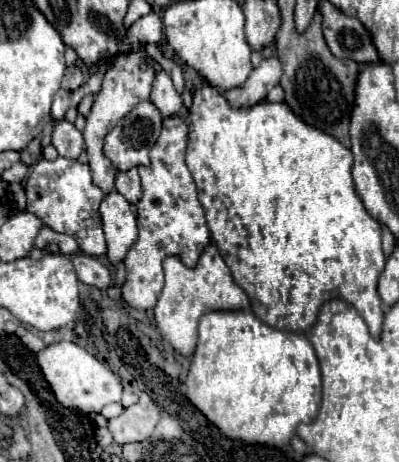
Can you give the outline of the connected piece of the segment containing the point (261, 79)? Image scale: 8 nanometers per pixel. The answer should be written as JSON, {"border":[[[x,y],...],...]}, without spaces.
{"border":[[[270,57],[270,59],[264,59],[260,63],[260,67],[256,67],[248,81],[244,83],[244,87],[238,87],[238,89],[230,89],[230,91],[224,91],[222,95],[226,97],[226,101],[230,103],[230,107],[236,107],[236,109],[250,109],[254,107],[256,103],[260,103],[266,93],[278,85],[278,79],[282,75],[282,65],[276,57]]]}

